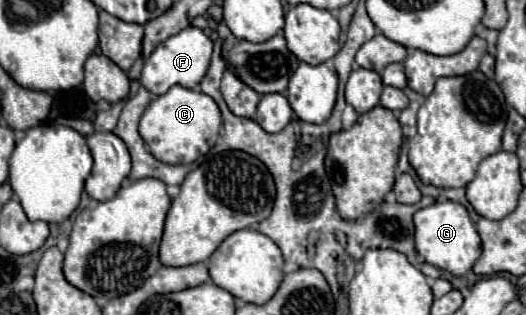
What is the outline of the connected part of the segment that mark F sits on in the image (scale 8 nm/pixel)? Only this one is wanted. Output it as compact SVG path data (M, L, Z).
M184 28L182 32L174 34L172 38L168 38L166 42L162 42L152 54L150 58L144 62L142 68L142 78L140 84L160 96L166 94L172 86L180 84L184 88L196 88L200 84L200 80L204 78L206 70L208 70L208 62L210 62L210 54L212 54L212 40L200 30L200 28Z

